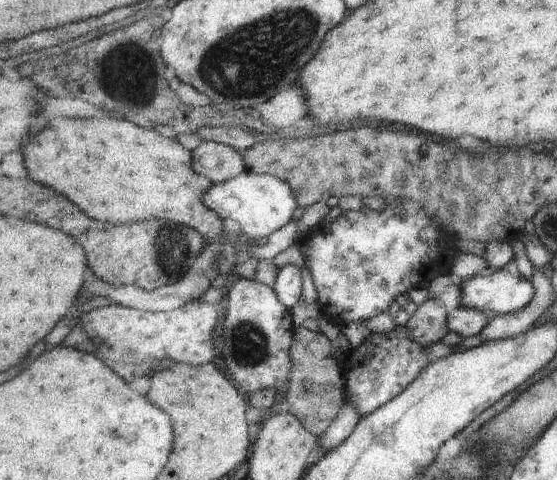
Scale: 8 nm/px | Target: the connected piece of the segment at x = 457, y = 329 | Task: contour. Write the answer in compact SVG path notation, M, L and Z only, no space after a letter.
M461 305L450 312L447 318L450 331L459 335L461 339L477 337L490 321L490 315Z

